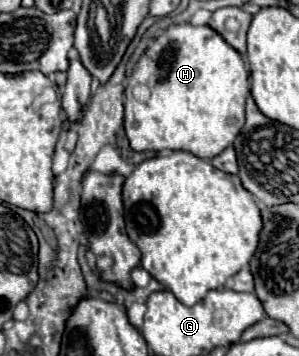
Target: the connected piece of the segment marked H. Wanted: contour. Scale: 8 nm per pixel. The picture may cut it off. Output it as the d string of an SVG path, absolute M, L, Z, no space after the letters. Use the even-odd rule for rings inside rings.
M168 26L158 38L154 38L146 54L138 60L132 76L128 78L124 92L124 130L130 146L136 152L160 152L164 148L186 150L198 158L212 160L222 150L226 150L244 128L248 90L250 82L244 70L244 56L240 56L230 44L226 44L210 26ZM134 88L148 88L150 96L146 100L138 100L134 96Z

